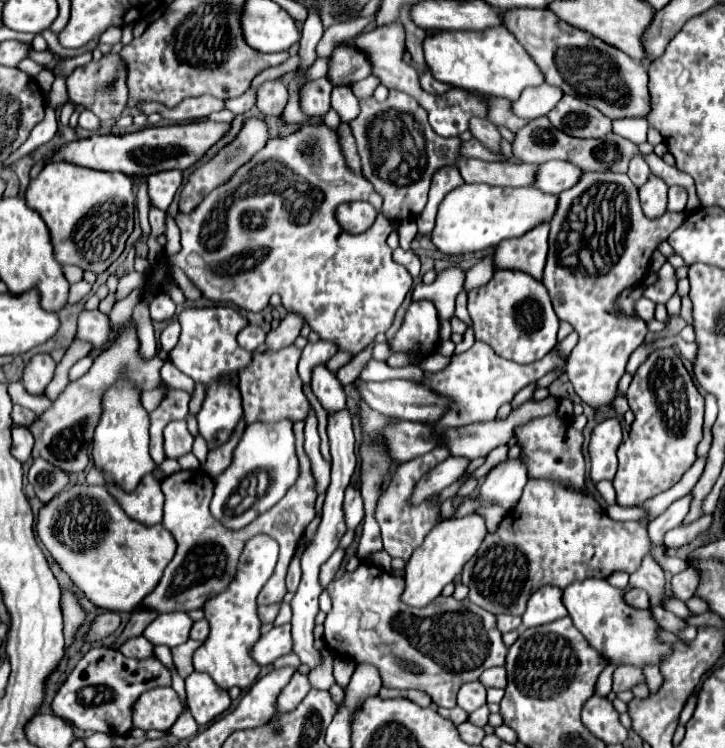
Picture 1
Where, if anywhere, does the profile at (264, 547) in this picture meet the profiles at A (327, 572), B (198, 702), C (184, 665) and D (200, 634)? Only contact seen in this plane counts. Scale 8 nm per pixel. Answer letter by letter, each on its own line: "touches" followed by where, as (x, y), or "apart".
A: apart
B: touches (212, 679)
C: touches (192, 656)
D: touches (209, 629)

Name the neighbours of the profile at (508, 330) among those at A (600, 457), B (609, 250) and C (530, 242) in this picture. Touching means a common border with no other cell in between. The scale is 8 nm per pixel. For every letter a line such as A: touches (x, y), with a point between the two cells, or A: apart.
A: apart
B: touches (550, 300)
C: touches (522, 271)

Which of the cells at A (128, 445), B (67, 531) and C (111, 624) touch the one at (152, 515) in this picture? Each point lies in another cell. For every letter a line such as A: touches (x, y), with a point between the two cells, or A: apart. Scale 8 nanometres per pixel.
A: touches (123, 489)
B: touches (126, 512)
C: apart

